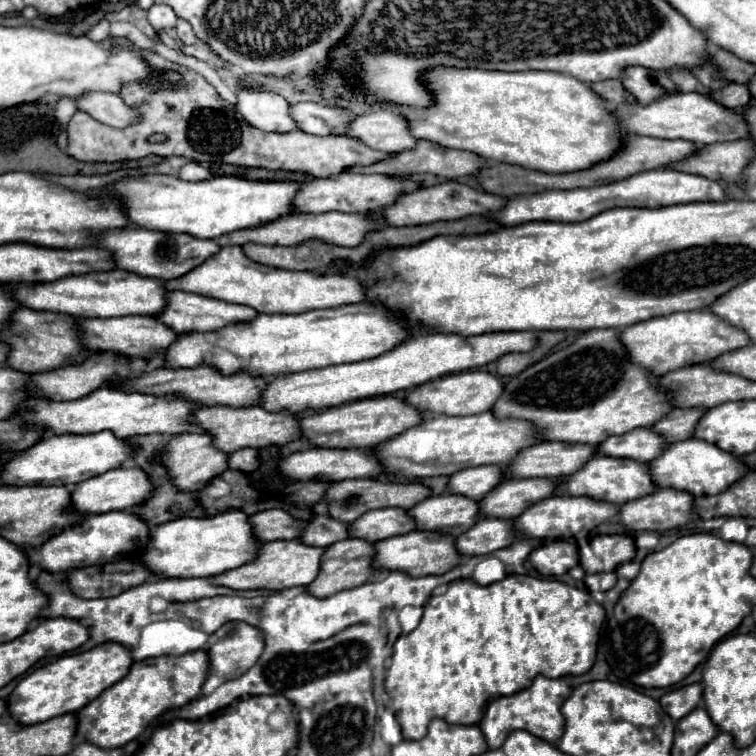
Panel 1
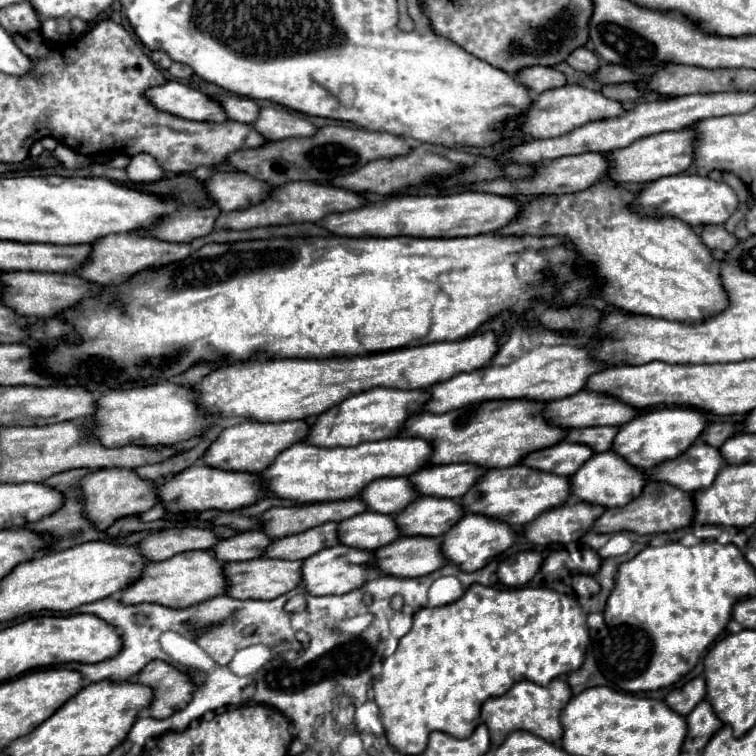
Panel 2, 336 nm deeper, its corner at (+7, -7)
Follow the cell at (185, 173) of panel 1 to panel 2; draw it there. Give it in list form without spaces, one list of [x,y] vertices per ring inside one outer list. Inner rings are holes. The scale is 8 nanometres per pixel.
[[[134,155],[126,167],[128,179],[134,183],[152,183],[162,177],[160,167],[156,167],[156,159],[150,155]]]

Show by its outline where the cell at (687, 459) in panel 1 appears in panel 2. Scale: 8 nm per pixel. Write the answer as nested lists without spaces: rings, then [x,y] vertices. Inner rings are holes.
[[[612,451],[592,455],[586,463],[582,463],[582,467],[574,475],[568,477],[568,481],[570,481],[572,497],[590,505],[602,505],[606,509],[622,507],[624,503],[628,503],[628,499],[636,499],[636,495],[640,495],[640,487],[648,483],[648,479],[640,479],[640,471],[632,471],[632,467],[624,467],[624,463],[620,463],[620,459],[612,455]]]

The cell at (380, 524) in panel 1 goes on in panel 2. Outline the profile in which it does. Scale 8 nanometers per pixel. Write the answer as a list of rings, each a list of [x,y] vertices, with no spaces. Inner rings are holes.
[[[324,523],[320,527],[308,529],[300,535],[288,535],[282,539],[274,539],[262,557],[268,559],[288,559],[288,561],[298,561],[306,559],[308,555],[314,555],[316,551],[324,547],[336,545],[336,523]]]

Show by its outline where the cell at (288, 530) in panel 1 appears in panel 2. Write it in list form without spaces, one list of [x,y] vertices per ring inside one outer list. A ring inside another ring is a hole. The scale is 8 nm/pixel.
[[[184,527],[184,529],[164,529],[148,535],[146,539],[138,541],[136,547],[140,555],[148,561],[164,561],[184,551],[194,549],[208,549],[216,543],[218,537],[208,529]]]

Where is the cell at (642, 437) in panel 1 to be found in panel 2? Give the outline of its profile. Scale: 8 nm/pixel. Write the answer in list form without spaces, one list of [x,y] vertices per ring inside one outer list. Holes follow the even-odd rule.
[[[562,441],[558,445],[528,453],[520,461],[520,465],[526,465],[526,467],[538,469],[538,471],[546,471],[546,473],[554,473],[560,477],[570,477],[572,473],[578,471],[580,463],[588,461],[592,455],[594,455],[594,451],[588,451],[588,447],[580,447],[578,443]]]

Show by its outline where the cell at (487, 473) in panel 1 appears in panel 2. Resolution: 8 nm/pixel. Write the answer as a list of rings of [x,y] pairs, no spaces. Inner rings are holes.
[[[376,479],[358,495],[364,499],[368,511],[382,513],[382,515],[396,515],[400,513],[410,501],[418,497],[410,481],[404,479]]]

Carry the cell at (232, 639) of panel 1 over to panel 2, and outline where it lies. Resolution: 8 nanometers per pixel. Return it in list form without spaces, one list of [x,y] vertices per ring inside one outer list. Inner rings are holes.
[[[164,661],[148,663],[134,677],[134,681],[148,685],[154,691],[152,703],[148,707],[148,713],[154,719],[166,719],[172,713],[184,709],[192,697],[190,679]]]

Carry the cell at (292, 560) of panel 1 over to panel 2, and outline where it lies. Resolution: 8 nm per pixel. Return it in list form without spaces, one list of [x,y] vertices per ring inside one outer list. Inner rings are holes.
[[[186,551],[166,561],[150,561],[142,569],[142,575],[120,593],[120,603],[158,603],[166,607],[190,607],[202,603],[204,599],[226,595],[226,579],[222,573],[222,565],[224,563],[216,563],[216,559],[208,559],[208,551]]]

